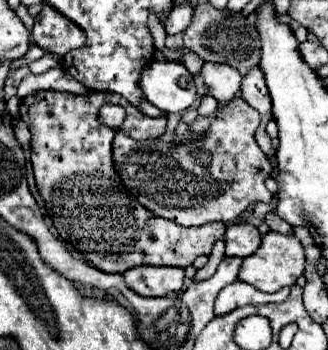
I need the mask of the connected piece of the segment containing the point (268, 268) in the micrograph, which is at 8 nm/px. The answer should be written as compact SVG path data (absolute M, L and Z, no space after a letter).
M269 231L267 235L263 235L259 249L251 257L243 259L243 265L239 269L239 281L249 283L263 293L275 293L281 287L295 285L297 277L301 277L303 271L305 271L305 253L299 239L295 235L281 235Z

